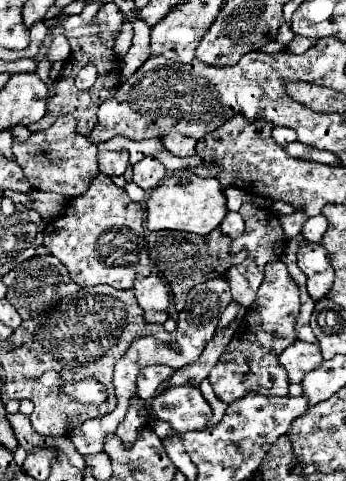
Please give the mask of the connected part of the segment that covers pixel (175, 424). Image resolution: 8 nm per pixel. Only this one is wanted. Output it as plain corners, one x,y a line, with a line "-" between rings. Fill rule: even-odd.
175,385
157,393
151,401
153,413
167,421
177,433
205,429
211,407
195,385

